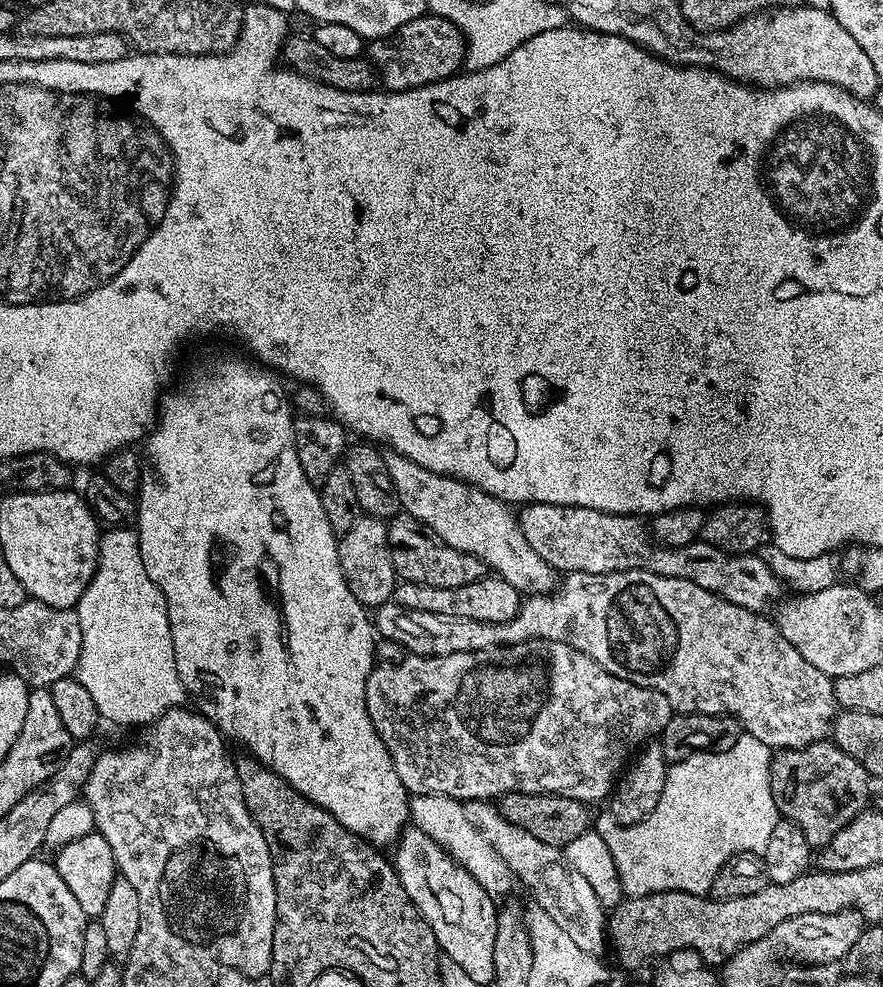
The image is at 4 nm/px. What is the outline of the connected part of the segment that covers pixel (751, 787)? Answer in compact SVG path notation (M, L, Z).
M742 734L738 742L724 752L694 752L690 758L675 761L669 767L662 798L658 798L658 806L654 806L645 820L627 826L601 827L598 833L610 850L623 895L689 892L703 896L710 892L715 875L728 859L743 852L764 853L778 819L770 782L773 755L773 749L747 734Z

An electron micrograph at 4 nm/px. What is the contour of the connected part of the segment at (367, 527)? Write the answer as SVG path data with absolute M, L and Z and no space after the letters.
M361 515L350 530L341 535L337 543L339 565L350 594L358 599L360 605L369 610L389 603L395 595L398 577L393 570L392 556L389 554L388 527L383 520L375 516Z

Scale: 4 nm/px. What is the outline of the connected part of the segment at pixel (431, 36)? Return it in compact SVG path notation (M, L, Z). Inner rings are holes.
M425 14L406 22L398 31L384 40L373 40L367 45L366 56L373 69L378 70L378 84L385 92L409 92L433 80L447 80L457 75L458 60L448 49L450 25L440 16Z

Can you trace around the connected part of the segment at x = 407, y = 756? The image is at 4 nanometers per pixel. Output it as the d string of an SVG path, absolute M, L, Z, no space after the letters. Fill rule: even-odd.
M527 640L521 644L506 644L502 648L445 656L408 654L400 665L380 666L372 671L366 682L366 706L372 713L376 730L383 738L386 750L394 762L394 770L398 778L402 778L402 786L406 786L408 793L412 796L449 796L461 802L488 802L503 796L505 792L546 792L585 802L600 800L604 795L605 799L613 791L614 781L621 775L633 753L645 742L663 732L674 715L674 709L670 706L666 694L658 694L658 690L638 686L634 682L610 674L610 670L606 670L598 662L594 662L594 658L582 654L565 640Z

